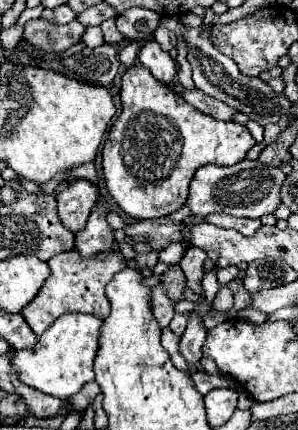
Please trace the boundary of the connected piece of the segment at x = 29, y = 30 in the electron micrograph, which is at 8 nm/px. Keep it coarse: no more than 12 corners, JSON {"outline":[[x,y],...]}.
{"outline":[[26,22],[24,40],[44,52],[76,44],[84,26]]}

